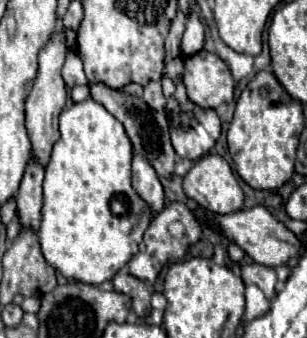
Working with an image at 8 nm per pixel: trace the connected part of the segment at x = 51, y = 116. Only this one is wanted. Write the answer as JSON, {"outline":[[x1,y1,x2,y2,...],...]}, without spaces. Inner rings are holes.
{"outline":[[57,32,39,54,39,72,37,72,35,84,31,88,31,94,25,100,27,134,29,134,35,156,39,156,39,160,43,160,43,168,47,166,47,160,51,158,51,148,53,148,55,140,59,140,57,118,67,102,67,88,61,78,61,66,65,60,65,52,67,52,67,48,65,48,65,40,63,40,63,32]]}

